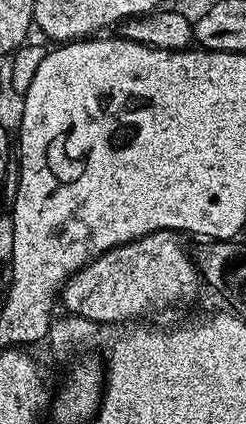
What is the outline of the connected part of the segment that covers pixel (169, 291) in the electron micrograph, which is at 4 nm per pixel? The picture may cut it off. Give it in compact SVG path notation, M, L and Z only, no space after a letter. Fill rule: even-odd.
M152 232L96 256L62 288L60 299L63 304L65 300L64 311L70 316L94 320L102 326L124 325L140 321L137 320L140 316L149 316L152 312L165 312L168 308L191 303L203 280L194 257L185 253L181 240L175 232Z

